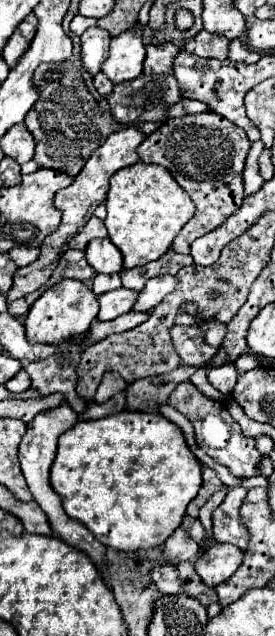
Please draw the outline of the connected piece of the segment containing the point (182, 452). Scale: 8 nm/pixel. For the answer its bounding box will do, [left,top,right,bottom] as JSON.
[51,410,203,550]

